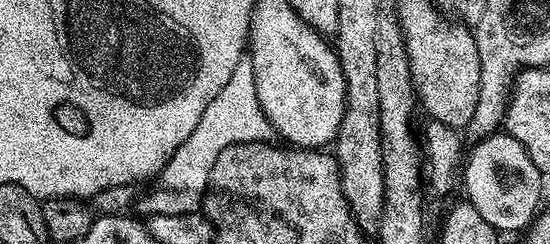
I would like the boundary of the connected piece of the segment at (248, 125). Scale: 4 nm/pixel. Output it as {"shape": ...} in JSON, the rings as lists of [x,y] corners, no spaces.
{"shape":[[[251,58],[238,61],[234,74],[226,80],[226,86],[218,92],[218,97],[206,105],[206,113],[198,121],[194,133],[178,145],[178,149],[168,159],[168,164],[160,170],[151,184],[149,195],[141,194],[134,207],[140,210],[141,216],[147,217],[166,213],[190,213],[200,211],[204,202],[204,194],[208,191],[210,173],[214,169],[214,161],[218,155],[230,145],[239,143],[263,143],[273,138],[274,132],[266,113],[262,113],[262,105],[258,105],[258,89],[254,85],[254,69]]]}

